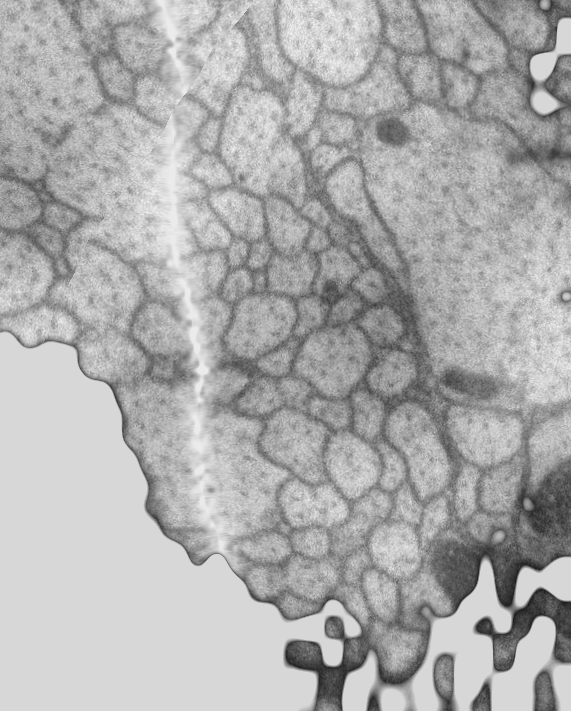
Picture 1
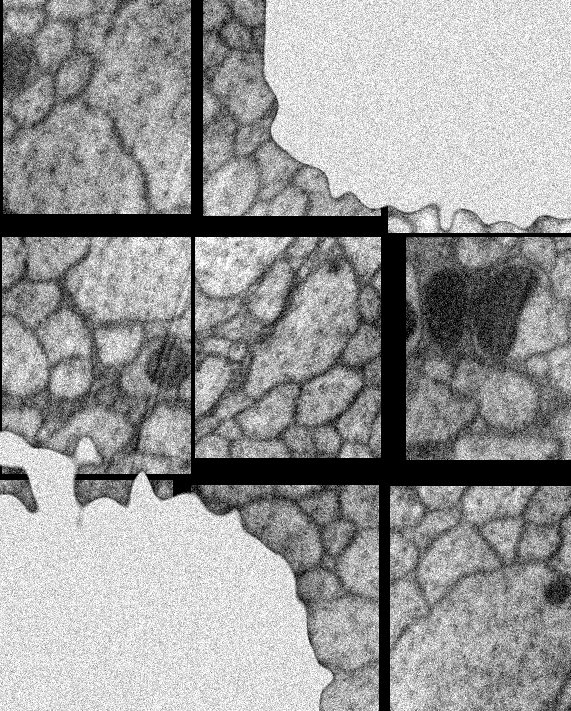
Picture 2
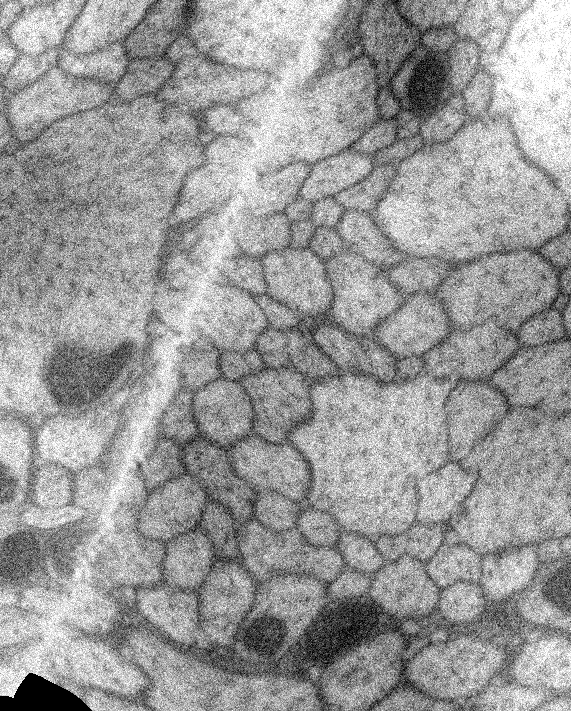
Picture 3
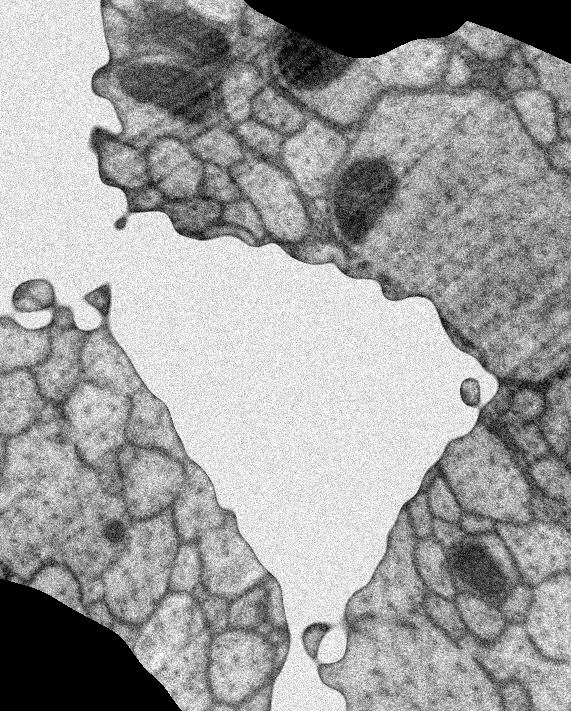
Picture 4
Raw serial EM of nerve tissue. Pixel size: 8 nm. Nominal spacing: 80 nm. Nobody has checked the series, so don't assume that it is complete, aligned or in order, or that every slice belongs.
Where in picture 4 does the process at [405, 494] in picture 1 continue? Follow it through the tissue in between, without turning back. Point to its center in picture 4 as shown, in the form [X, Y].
[217, 187]

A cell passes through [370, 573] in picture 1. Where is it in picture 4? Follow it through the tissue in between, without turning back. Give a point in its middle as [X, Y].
[120, 164]

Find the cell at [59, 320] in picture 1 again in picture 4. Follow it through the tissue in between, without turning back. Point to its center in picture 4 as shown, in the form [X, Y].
[185, 573]

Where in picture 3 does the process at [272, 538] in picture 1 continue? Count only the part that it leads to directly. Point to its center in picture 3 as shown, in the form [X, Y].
[321, 530]

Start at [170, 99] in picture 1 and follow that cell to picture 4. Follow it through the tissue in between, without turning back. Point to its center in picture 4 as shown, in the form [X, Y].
[431, 564]

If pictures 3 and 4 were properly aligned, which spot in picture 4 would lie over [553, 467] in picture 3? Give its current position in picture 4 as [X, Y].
[64, 547]

